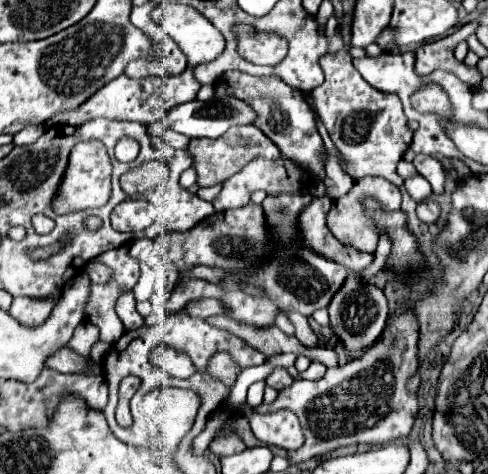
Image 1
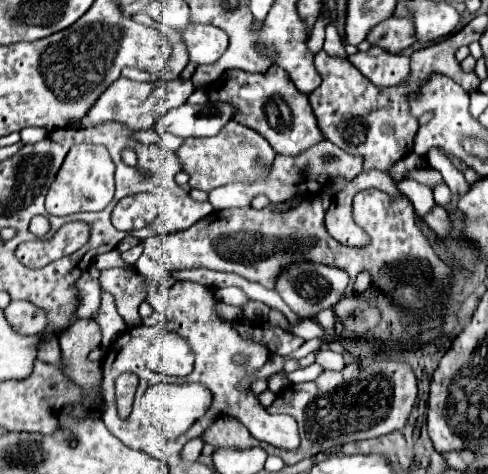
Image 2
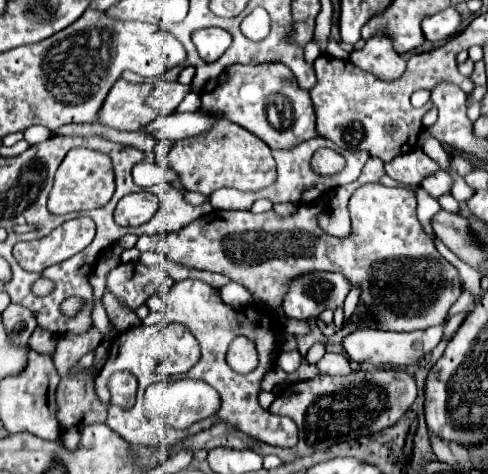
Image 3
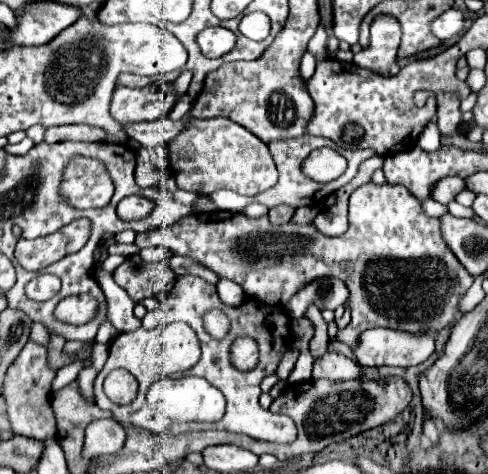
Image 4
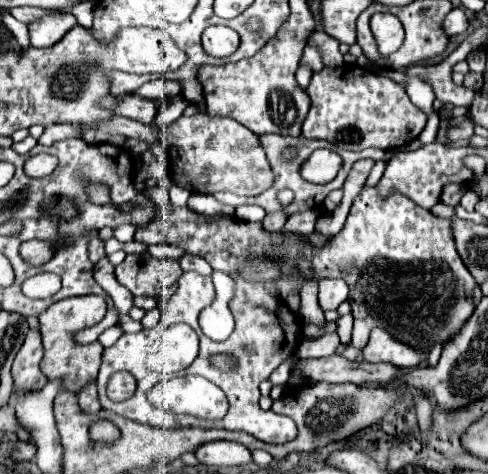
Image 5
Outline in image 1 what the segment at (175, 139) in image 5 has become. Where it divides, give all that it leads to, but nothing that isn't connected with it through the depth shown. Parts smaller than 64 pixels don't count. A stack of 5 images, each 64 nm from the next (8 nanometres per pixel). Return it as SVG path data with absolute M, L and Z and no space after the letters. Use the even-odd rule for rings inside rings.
M248 126L248 130L230 128L228 132L224 132L224 136L216 138L216 140L208 140L208 138L192 140L186 150L192 156L192 168L196 170L196 176L198 176L196 182L200 188L226 182L230 176L238 174L256 156L264 156L264 158L272 158L272 160L280 156L280 150L276 148L276 144L272 144L272 140L268 136L264 136L256 126Z

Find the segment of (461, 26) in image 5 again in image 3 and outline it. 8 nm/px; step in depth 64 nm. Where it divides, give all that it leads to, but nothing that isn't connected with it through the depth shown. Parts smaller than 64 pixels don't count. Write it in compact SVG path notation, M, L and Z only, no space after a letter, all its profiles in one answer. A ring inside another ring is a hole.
M446 8L422 22L422 30L426 40L438 42L438 40L448 40L452 38L462 24L460 14L454 8Z

